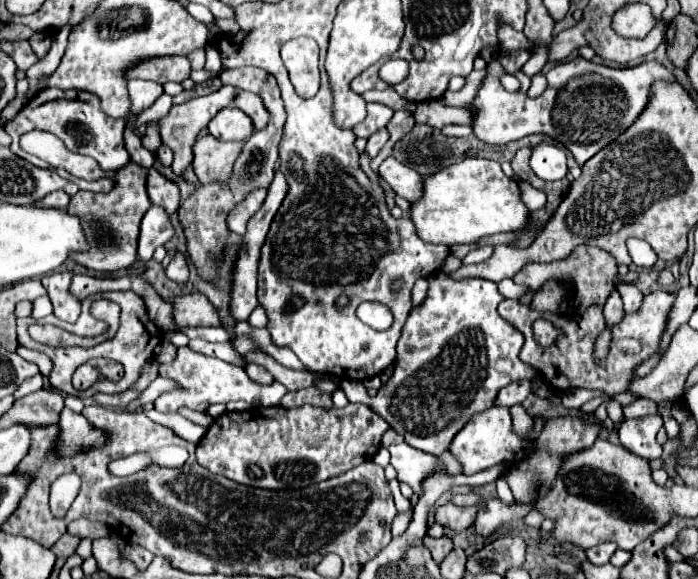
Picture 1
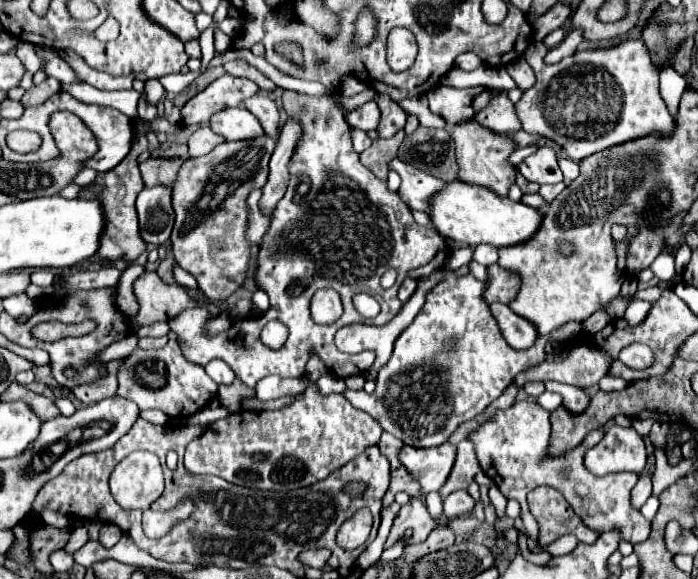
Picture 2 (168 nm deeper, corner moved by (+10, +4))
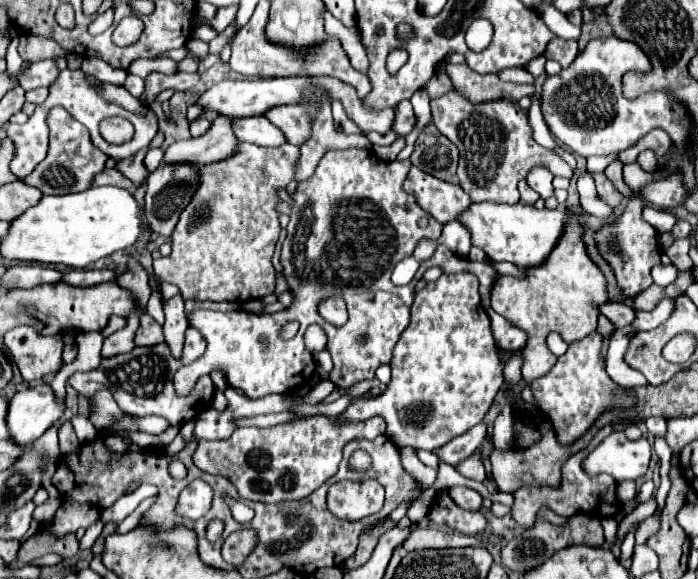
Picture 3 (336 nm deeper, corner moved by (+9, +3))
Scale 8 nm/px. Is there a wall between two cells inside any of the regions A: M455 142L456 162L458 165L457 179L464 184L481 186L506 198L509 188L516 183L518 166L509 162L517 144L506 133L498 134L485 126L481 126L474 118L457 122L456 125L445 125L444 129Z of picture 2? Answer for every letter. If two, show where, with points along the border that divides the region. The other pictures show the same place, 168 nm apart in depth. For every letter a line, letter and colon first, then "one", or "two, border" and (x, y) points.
A: one

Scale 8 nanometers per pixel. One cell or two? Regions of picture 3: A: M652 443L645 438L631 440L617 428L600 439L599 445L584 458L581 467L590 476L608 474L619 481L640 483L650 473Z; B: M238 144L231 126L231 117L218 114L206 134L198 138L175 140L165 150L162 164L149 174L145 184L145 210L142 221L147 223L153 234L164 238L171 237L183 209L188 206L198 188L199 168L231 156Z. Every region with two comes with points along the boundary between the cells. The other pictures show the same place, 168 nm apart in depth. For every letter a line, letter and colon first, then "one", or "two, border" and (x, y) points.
A: one
B: two, border (162, 164), (184, 163), (199, 167)

